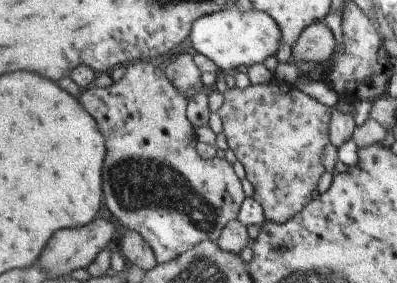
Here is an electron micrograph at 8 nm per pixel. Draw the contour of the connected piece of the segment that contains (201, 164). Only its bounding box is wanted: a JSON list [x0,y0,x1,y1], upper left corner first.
[82,60,245,263]

